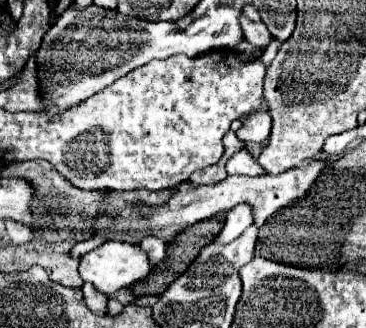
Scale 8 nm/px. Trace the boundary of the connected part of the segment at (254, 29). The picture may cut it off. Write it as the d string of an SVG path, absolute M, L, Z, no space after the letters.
M241 16L239 20L241 20L243 34L245 34L245 40L247 40L247 42L251 42L251 44L257 46L257 48L265 48L265 46L269 44L271 34L269 34L269 30L267 30L267 26L265 26L263 22L255 24L255 22L247 20L245 16Z

